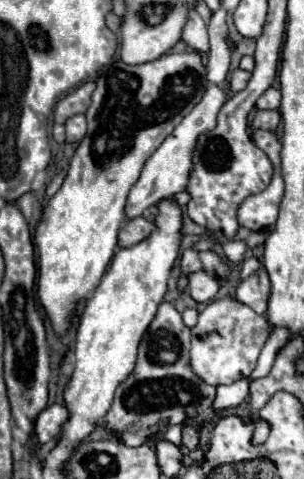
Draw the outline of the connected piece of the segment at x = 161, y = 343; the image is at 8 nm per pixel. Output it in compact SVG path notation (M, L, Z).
M167 301L159 305L159 311L155 319L151 321L149 329L145 331L141 345L139 345L139 355L137 355L137 365L133 373L117 387L115 399L111 409L105 415L105 429L115 435L121 443L127 447L139 447L151 437L159 435L163 429L171 425L183 425L183 445L189 451L195 451L199 447L199 425L201 423L213 423L221 411L213 407L215 401L215 387L207 385L201 377L197 377L189 365L189 349L191 349L191 329L183 323L181 313Z

